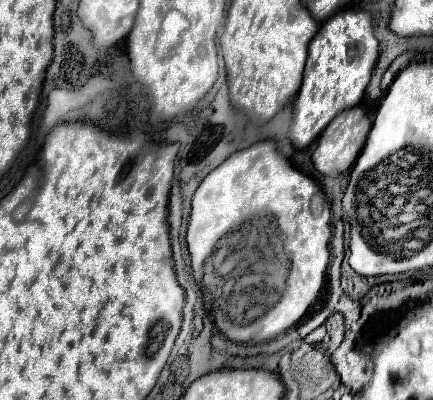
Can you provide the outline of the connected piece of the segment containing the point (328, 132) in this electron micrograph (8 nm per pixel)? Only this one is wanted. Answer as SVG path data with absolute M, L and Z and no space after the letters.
M361 106L343 110L339 116L335 116L333 122L323 130L323 134L319 138L319 146L317 146L315 154L313 154L315 170L319 170L325 176L337 176L341 172L347 172L353 166L353 162L357 160L359 152L363 150L367 134L371 130L371 124L373 122L371 122L369 114Z

